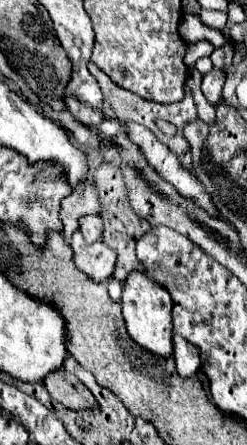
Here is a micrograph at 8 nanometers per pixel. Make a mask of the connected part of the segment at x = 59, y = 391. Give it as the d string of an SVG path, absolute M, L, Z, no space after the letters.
M69 356L69 360L65 362L65 366L57 372L51 372L45 378L45 388L47 392L65 408L69 410L93 410L97 406L97 400L93 398L93 394L89 392L89 388L85 388L77 376L75 376L75 368L79 366L79 362Z

